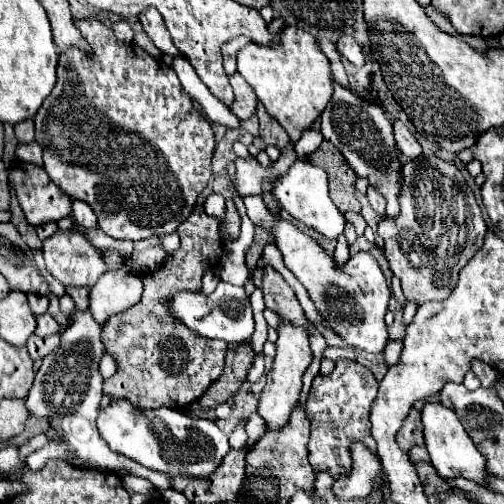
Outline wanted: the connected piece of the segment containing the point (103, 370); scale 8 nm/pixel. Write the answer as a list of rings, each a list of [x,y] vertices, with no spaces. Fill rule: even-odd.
[[[104,354],[104,356],[102,356],[102,360],[100,360],[100,374],[102,374],[102,378],[106,380],[106,378],[110,378],[114,372],[116,372],[114,358],[112,358],[110,354]]]

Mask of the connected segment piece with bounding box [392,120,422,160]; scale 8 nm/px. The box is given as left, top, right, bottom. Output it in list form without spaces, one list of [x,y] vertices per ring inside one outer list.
[[[392,120],[392,126],[394,126],[394,138],[396,138],[396,144],[398,148],[402,150],[402,154],[412,160],[412,158],[418,158],[422,154],[422,148],[418,144],[418,140],[412,136],[412,132],[406,128],[404,122],[400,120]]]

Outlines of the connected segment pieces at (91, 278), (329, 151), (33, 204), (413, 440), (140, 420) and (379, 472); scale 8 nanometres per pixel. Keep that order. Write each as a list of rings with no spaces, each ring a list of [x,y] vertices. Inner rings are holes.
[[[58,230],[52,238],[42,242],[42,254],[46,260],[46,270],[60,280],[64,286],[94,286],[96,280],[106,272],[106,262],[100,252],[78,232]]]
[[[324,140],[320,148],[308,156],[308,162],[326,170],[328,184],[330,184],[330,198],[340,212],[350,212],[350,210],[360,212],[362,210],[356,198],[356,178],[358,176],[348,166],[340,150],[336,150],[336,146]]]
[[[18,164],[10,172],[10,184],[16,190],[18,202],[32,226],[58,222],[70,216],[72,200],[50,178],[44,168],[32,164]]]
[[[412,408],[410,414],[406,416],[402,428],[396,434],[396,442],[398,442],[400,450],[404,450],[408,454],[412,446],[424,446],[422,430],[424,430],[424,426],[420,424],[420,412]]]
[[[112,400],[106,408],[100,410],[96,424],[110,450],[168,476],[186,474],[208,478],[230,450],[228,436],[212,420],[190,418],[174,408],[140,410],[130,402]]]
[[[360,442],[352,444],[352,472],[334,482],[334,492],[340,498],[368,496],[376,486],[378,478],[384,478],[382,462],[376,454],[370,454]]]

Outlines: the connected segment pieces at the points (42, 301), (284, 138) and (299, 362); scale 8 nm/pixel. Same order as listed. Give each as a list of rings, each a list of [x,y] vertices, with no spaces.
[[[28,294],[28,302],[30,302],[30,308],[32,312],[38,316],[38,314],[44,314],[48,310],[48,298],[46,296],[40,296],[40,294]]]
[[[258,102],[258,108],[256,108],[256,114],[260,118],[260,138],[266,144],[274,144],[274,146],[278,146],[282,150],[290,140],[286,130],[264,110],[264,106],[260,102]]]
[[[280,320],[276,332],[278,332],[278,340],[276,340],[274,366],[266,374],[266,386],[264,386],[264,390],[260,394],[260,402],[258,402],[258,412],[266,420],[266,428],[272,428],[272,430],[288,424],[292,408],[294,408],[294,404],[298,404],[298,396],[300,396],[300,388],[302,388],[302,374],[306,372],[306,368],[312,362],[308,332],[302,326]]]

